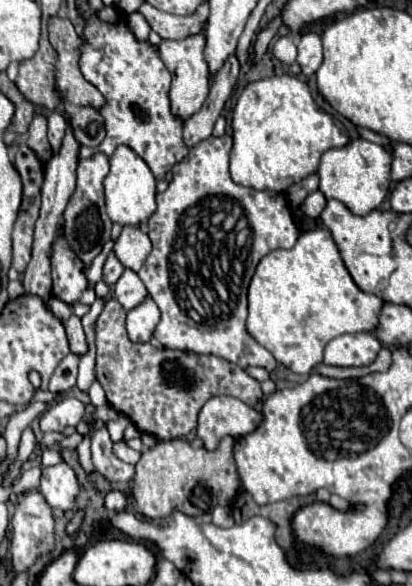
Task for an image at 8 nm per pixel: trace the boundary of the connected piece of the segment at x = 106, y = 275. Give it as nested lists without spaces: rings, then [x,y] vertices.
[[[111,251],[111,253],[107,255],[107,259],[105,259],[105,265],[103,265],[103,281],[105,281],[107,285],[113,285],[113,283],[121,277],[123,269],[125,269],[125,267],[119,263],[119,259],[115,257],[115,253]]]

